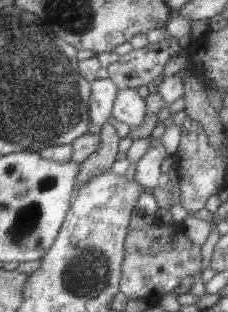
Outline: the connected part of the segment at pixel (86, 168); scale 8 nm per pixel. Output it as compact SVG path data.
M111 122L105 123L101 128L98 128L101 135L101 144L99 148L89 156L81 166L81 172L78 176L76 189L89 182L100 173L109 170L117 162L117 152L119 152L119 142L121 136L117 134L117 130Z

